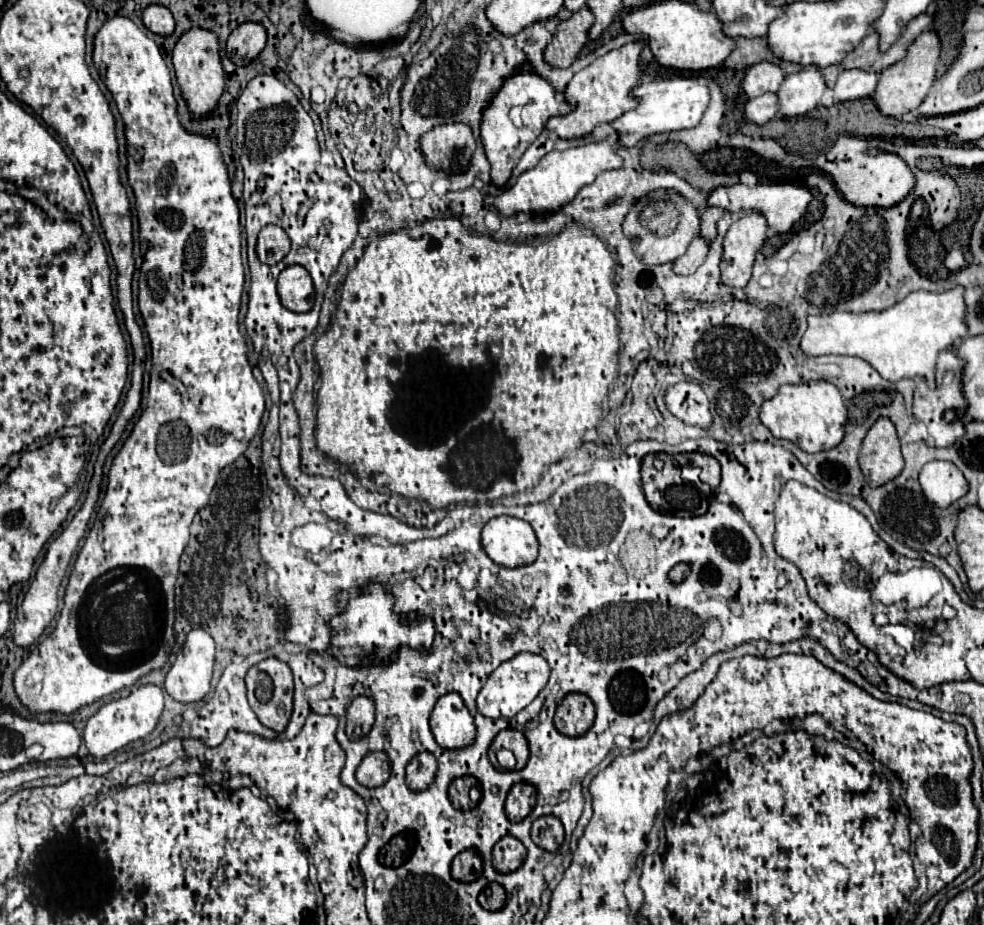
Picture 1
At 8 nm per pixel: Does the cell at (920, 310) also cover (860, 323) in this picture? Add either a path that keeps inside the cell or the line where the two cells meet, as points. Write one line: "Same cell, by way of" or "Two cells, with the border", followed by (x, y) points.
Same cell, by way of (890, 326)

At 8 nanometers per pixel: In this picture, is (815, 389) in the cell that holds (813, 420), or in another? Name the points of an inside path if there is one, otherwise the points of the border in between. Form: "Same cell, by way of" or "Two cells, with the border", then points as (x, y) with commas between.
Same cell, by way of (809, 405)

